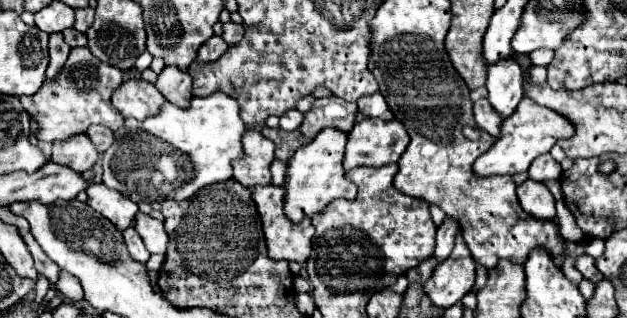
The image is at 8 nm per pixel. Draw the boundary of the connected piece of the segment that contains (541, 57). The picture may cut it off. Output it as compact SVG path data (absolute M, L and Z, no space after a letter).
M538 48L538 50L534 50L534 54L530 54L530 60L538 66L548 66L552 62L552 58L554 58L554 52L550 48Z

